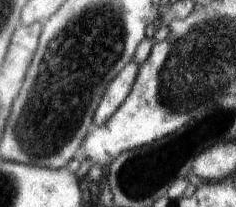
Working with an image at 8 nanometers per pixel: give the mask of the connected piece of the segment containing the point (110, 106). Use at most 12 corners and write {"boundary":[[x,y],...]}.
{"boundary":[[133,59],[109,83],[93,116],[103,125],[123,105],[137,77]]}

